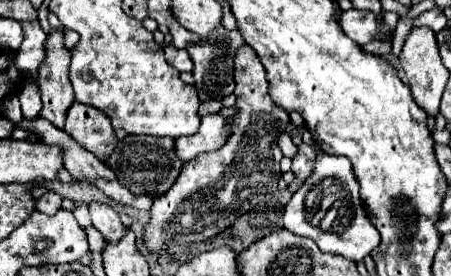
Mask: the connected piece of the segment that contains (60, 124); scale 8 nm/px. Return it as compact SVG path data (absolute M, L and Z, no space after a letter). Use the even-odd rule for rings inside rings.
M50 30L46 40L46 58L38 70L38 86L42 94L40 118L46 118L56 128L64 128L66 112L74 104L74 92L68 80L70 52L64 48L64 34Z

